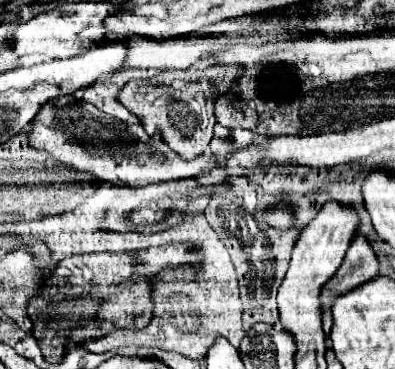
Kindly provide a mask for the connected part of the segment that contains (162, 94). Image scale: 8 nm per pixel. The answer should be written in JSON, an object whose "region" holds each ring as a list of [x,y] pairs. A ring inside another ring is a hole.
{"region":[[[171,71],[167,75],[171,75],[173,81],[169,85],[161,83],[161,87],[157,85],[137,87],[135,83],[127,83],[117,93],[117,101],[125,105],[133,115],[137,115],[141,125],[153,123],[153,129],[159,129],[163,141],[173,151],[177,151],[183,159],[193,159],[207,149],[213,137],[213,127],[217,123],[213,105],[215,105],[215,99],[223,95],[223,87],[209,73]],[[149,109],[157,109],[157,111],[149,111]]]}

